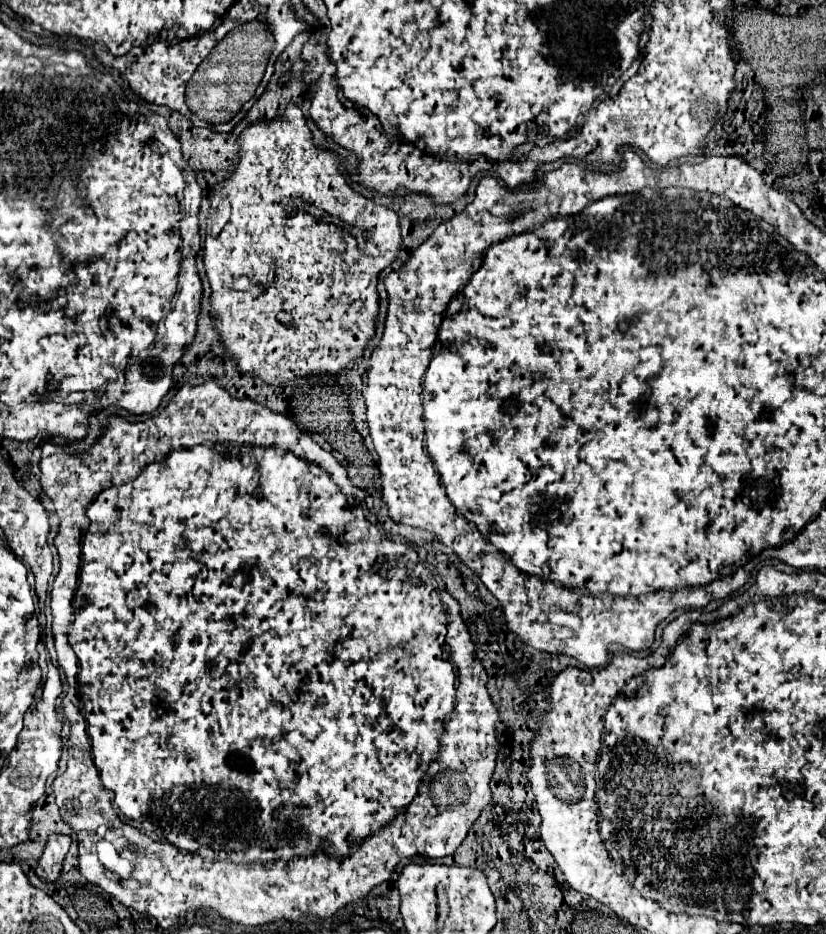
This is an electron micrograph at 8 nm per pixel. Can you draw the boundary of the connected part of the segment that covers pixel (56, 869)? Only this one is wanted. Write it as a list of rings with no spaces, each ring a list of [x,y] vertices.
[[[50,835],[50,841],[46,843],[46,849],[42,853],[42,857],[38,859],[38,867],[36,867],[36,875],[46,879],[46,881],[56,881],[62,869],[62,861],[70,849],[70,837],[68,835]]]

